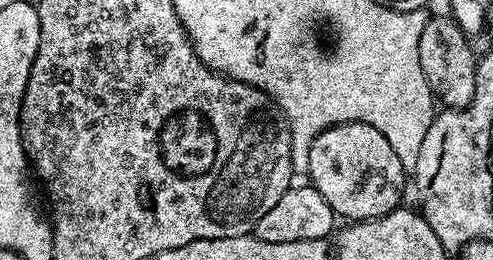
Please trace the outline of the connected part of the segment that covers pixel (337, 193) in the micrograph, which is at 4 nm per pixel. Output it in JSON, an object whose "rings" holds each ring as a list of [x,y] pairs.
{"rings":[[[337,124],[328,130],[322,131],[312,142],[310,147],[310,170],[308,173],[309,183],[319,194],[332,206],[335,217],[346,222],[359,220],[375,220],[384,214],[394,211],[403,203],[402,191],[408,188],[408,174],[396,158],[396,150],[388,146],[388,138],[380,134],[367,124]]]}

